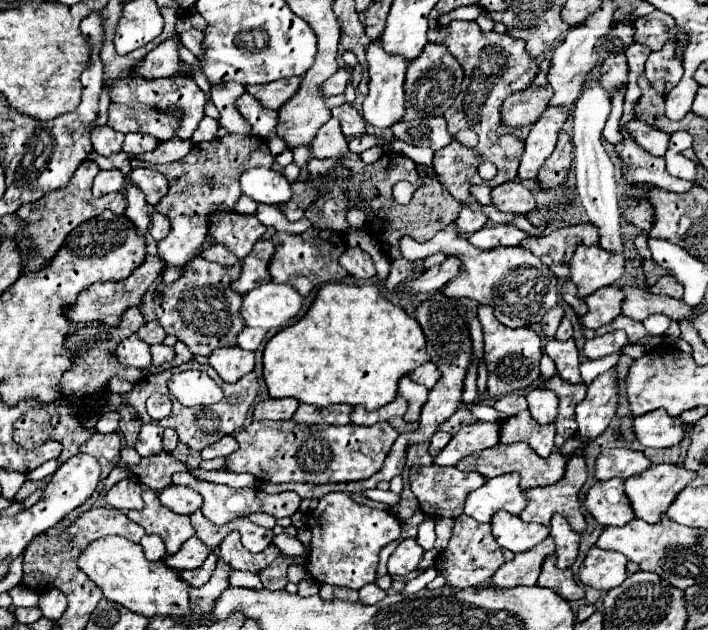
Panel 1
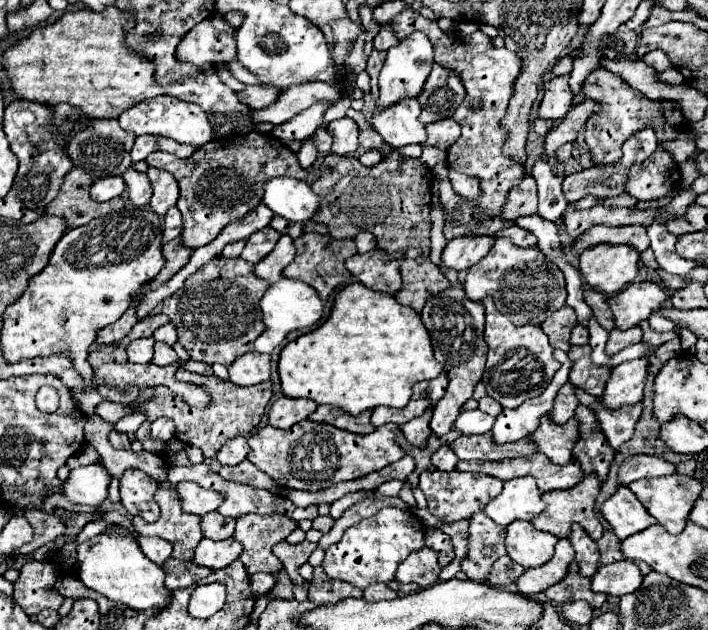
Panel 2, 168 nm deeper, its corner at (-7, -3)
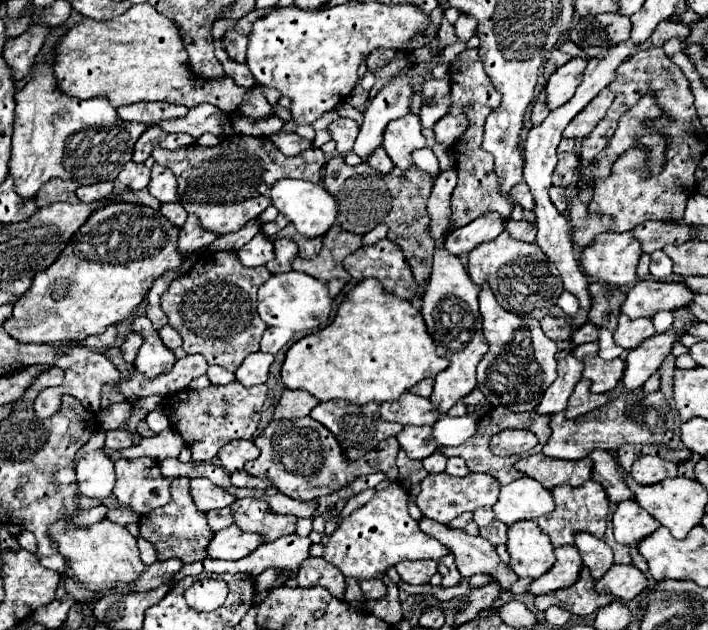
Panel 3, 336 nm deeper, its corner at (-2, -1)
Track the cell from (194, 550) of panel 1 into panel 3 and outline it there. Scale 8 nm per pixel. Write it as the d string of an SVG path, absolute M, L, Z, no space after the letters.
M235 524L219 530L209 544L207 556L209 558L223 558L223 560L239 560L255 552L263 544L263 536L249 534L239 530Z

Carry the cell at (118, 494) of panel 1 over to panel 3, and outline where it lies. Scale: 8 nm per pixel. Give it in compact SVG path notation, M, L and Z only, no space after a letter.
M119 458L115 462L117 482L113 488L115 498L133 508L139 514L149 514L151 510L165 506L171 500L169 480L159 472L159 464L151 458Z

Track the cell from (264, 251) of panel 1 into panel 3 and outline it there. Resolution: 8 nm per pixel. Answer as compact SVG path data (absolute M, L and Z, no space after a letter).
M279 238L275 240L275 260L271 264L265 264L271 274L281 274L291 270L291 262L297 256L297 244L291 238Z

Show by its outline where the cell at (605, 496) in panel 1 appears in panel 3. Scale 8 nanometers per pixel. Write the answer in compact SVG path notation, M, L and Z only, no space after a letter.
M623 502L615 508L613 514L613 528L615 528L615 540L619 544L639 544L643 538L651 536L661 524L653 520L651 514L647 514L637 502Z

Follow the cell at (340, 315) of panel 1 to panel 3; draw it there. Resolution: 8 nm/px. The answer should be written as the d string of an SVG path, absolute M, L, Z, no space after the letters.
M363 280L347 294L335 314L335 320L327 328L301 338L289 348L283 362L281 378L287 388L305 388L321 402L349 400L351 404L361 406L367 402L395 402L411 386L415 386L423 378L437 376L447 366L449 360L437 356L435 352L435 342L427 332L419 308L403 298L387 294L377 280Z

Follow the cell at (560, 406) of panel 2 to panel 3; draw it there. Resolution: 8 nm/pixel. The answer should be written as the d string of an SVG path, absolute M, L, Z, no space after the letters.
M581 380L577 386L575 386L575 392L571 394L571 400L569 400L569 406L565 410L565 416L571 416L571 418L577 418L577 416L583 416L595 408L601 408L609 402L609 396L607 394L593 394L589 390L591 382L589 380Z

